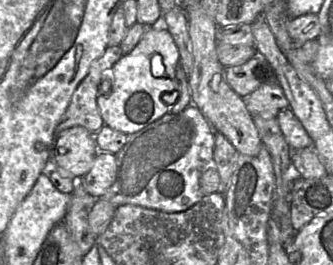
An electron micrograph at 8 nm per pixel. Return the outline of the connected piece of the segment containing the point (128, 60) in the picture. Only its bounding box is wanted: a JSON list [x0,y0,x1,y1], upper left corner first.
[97,25,179,135]

